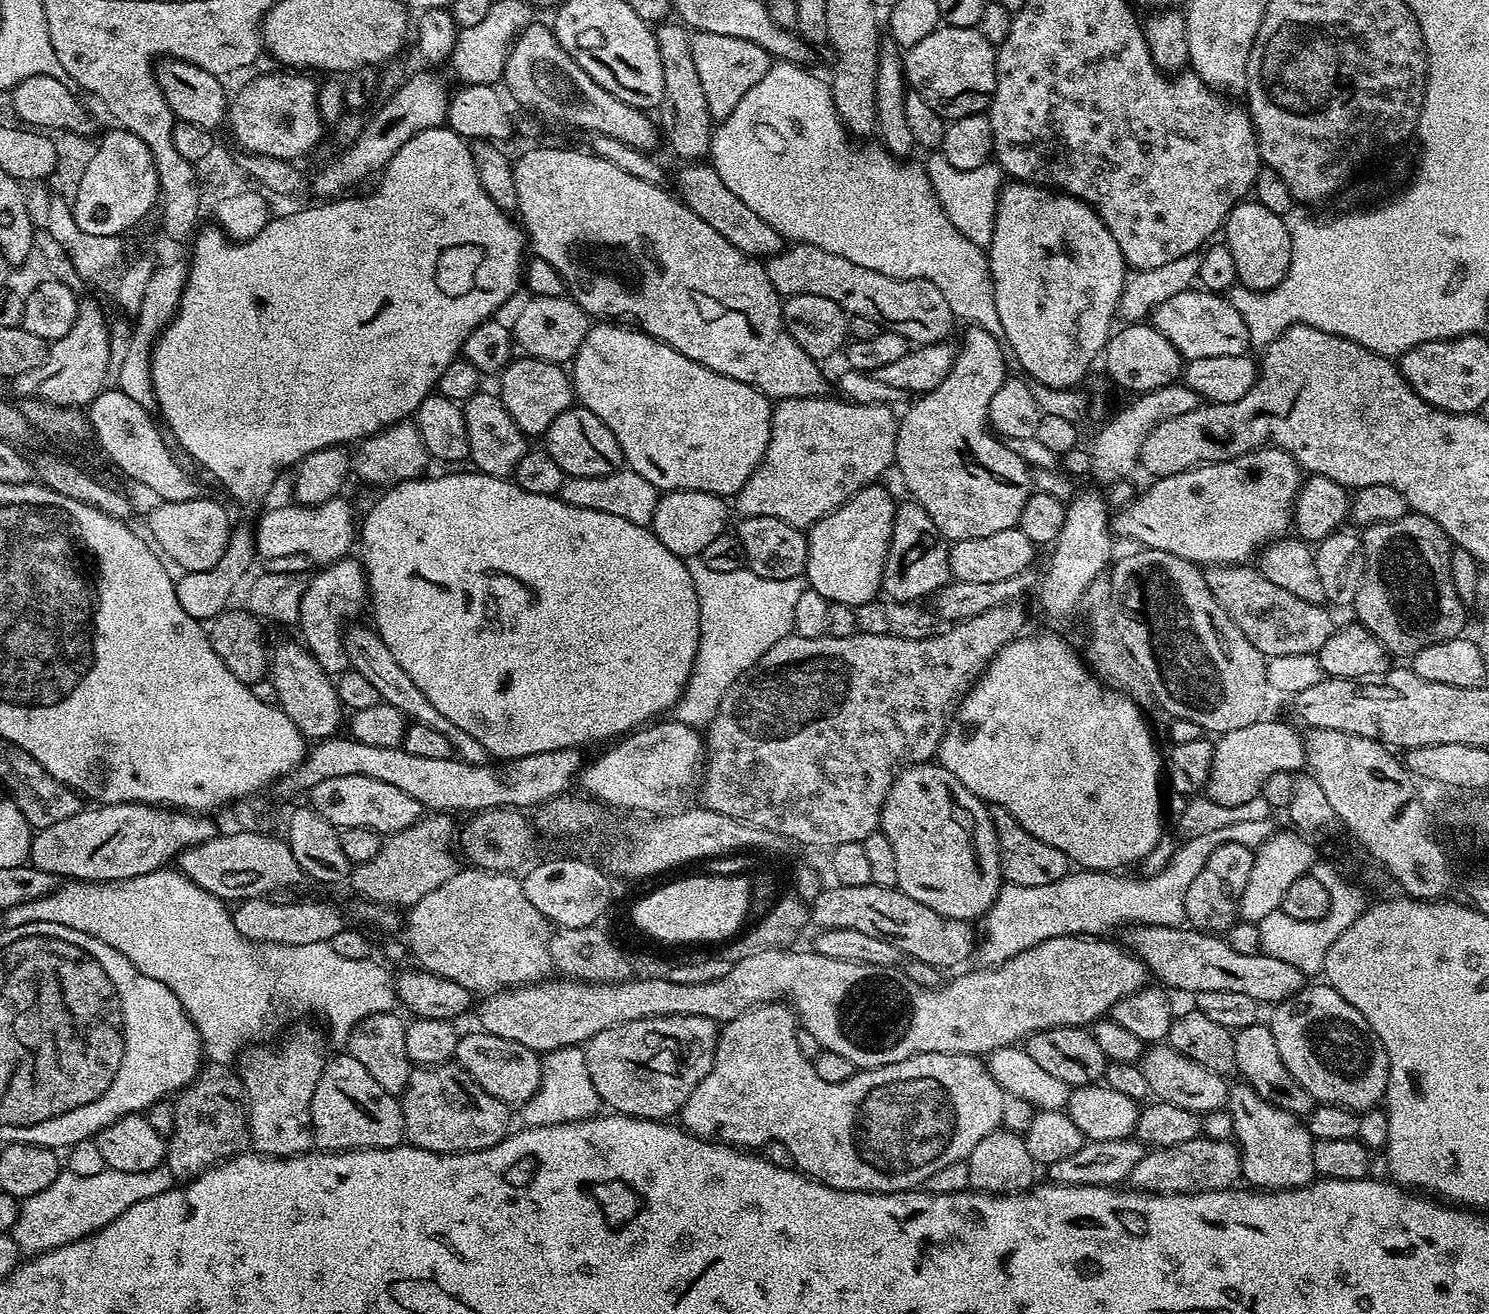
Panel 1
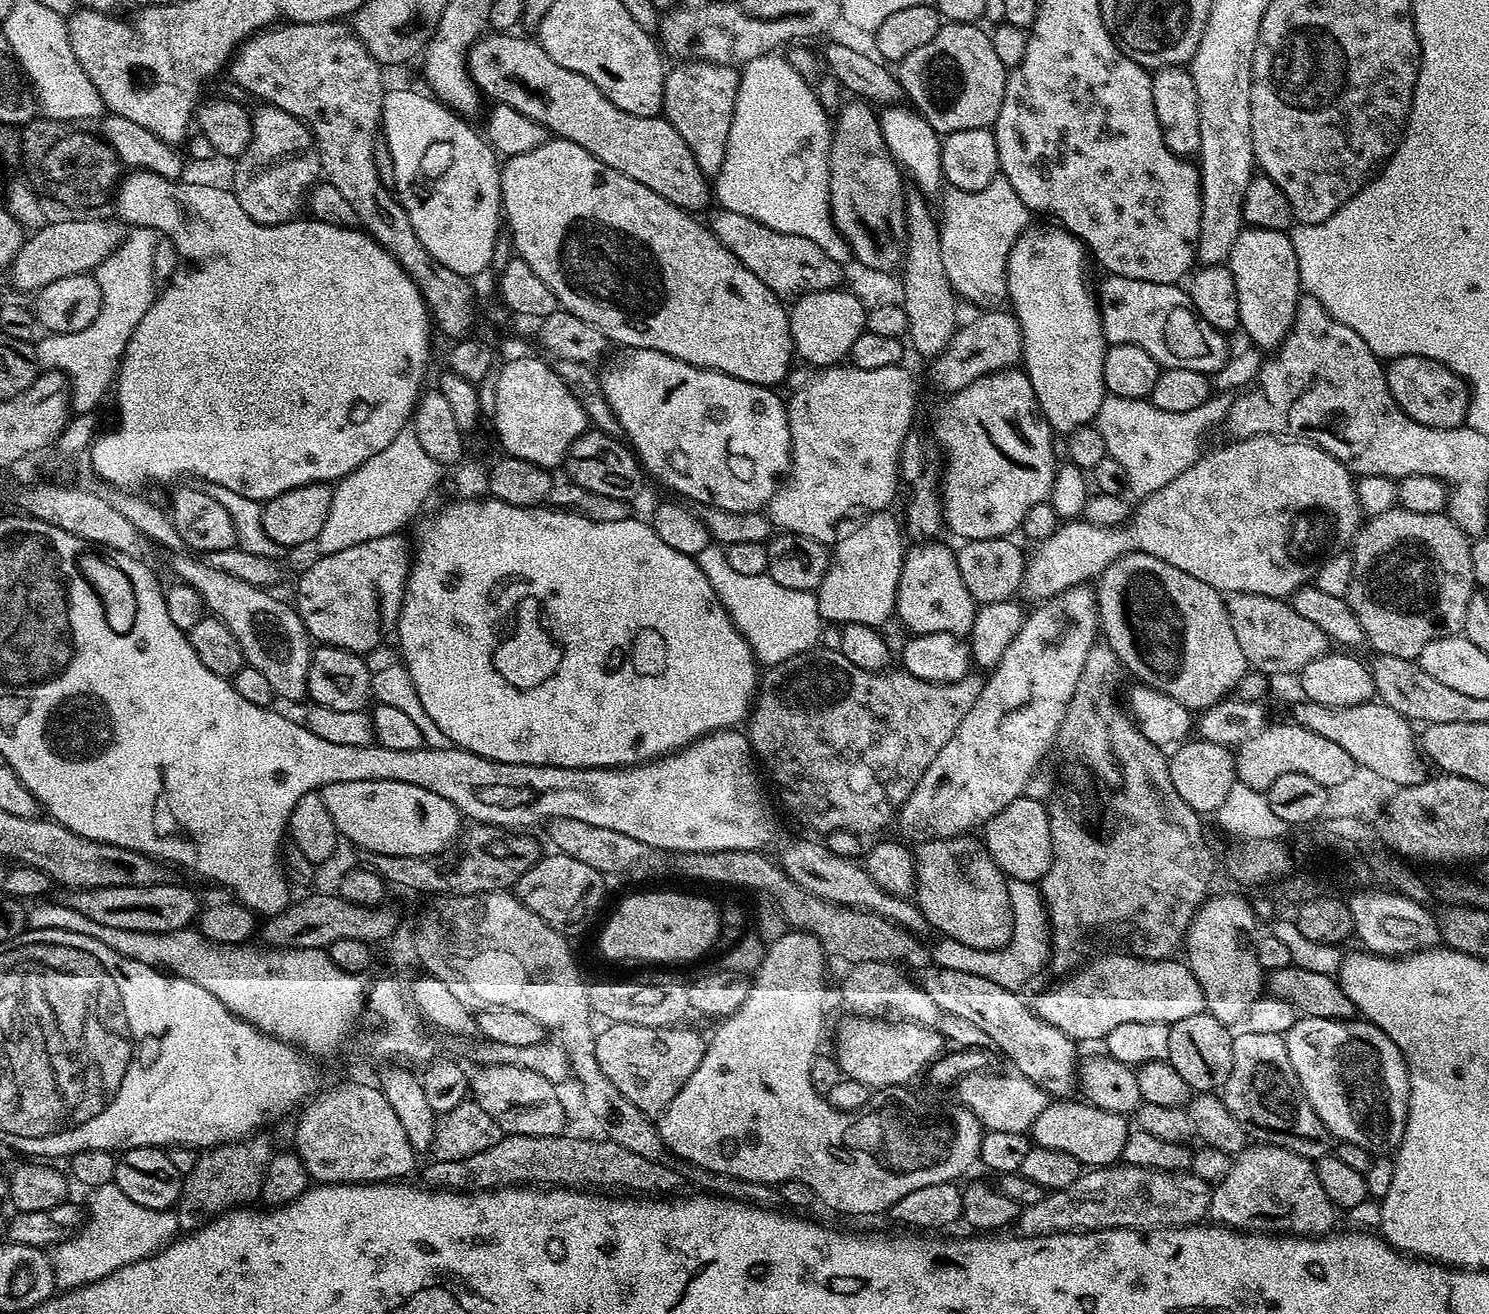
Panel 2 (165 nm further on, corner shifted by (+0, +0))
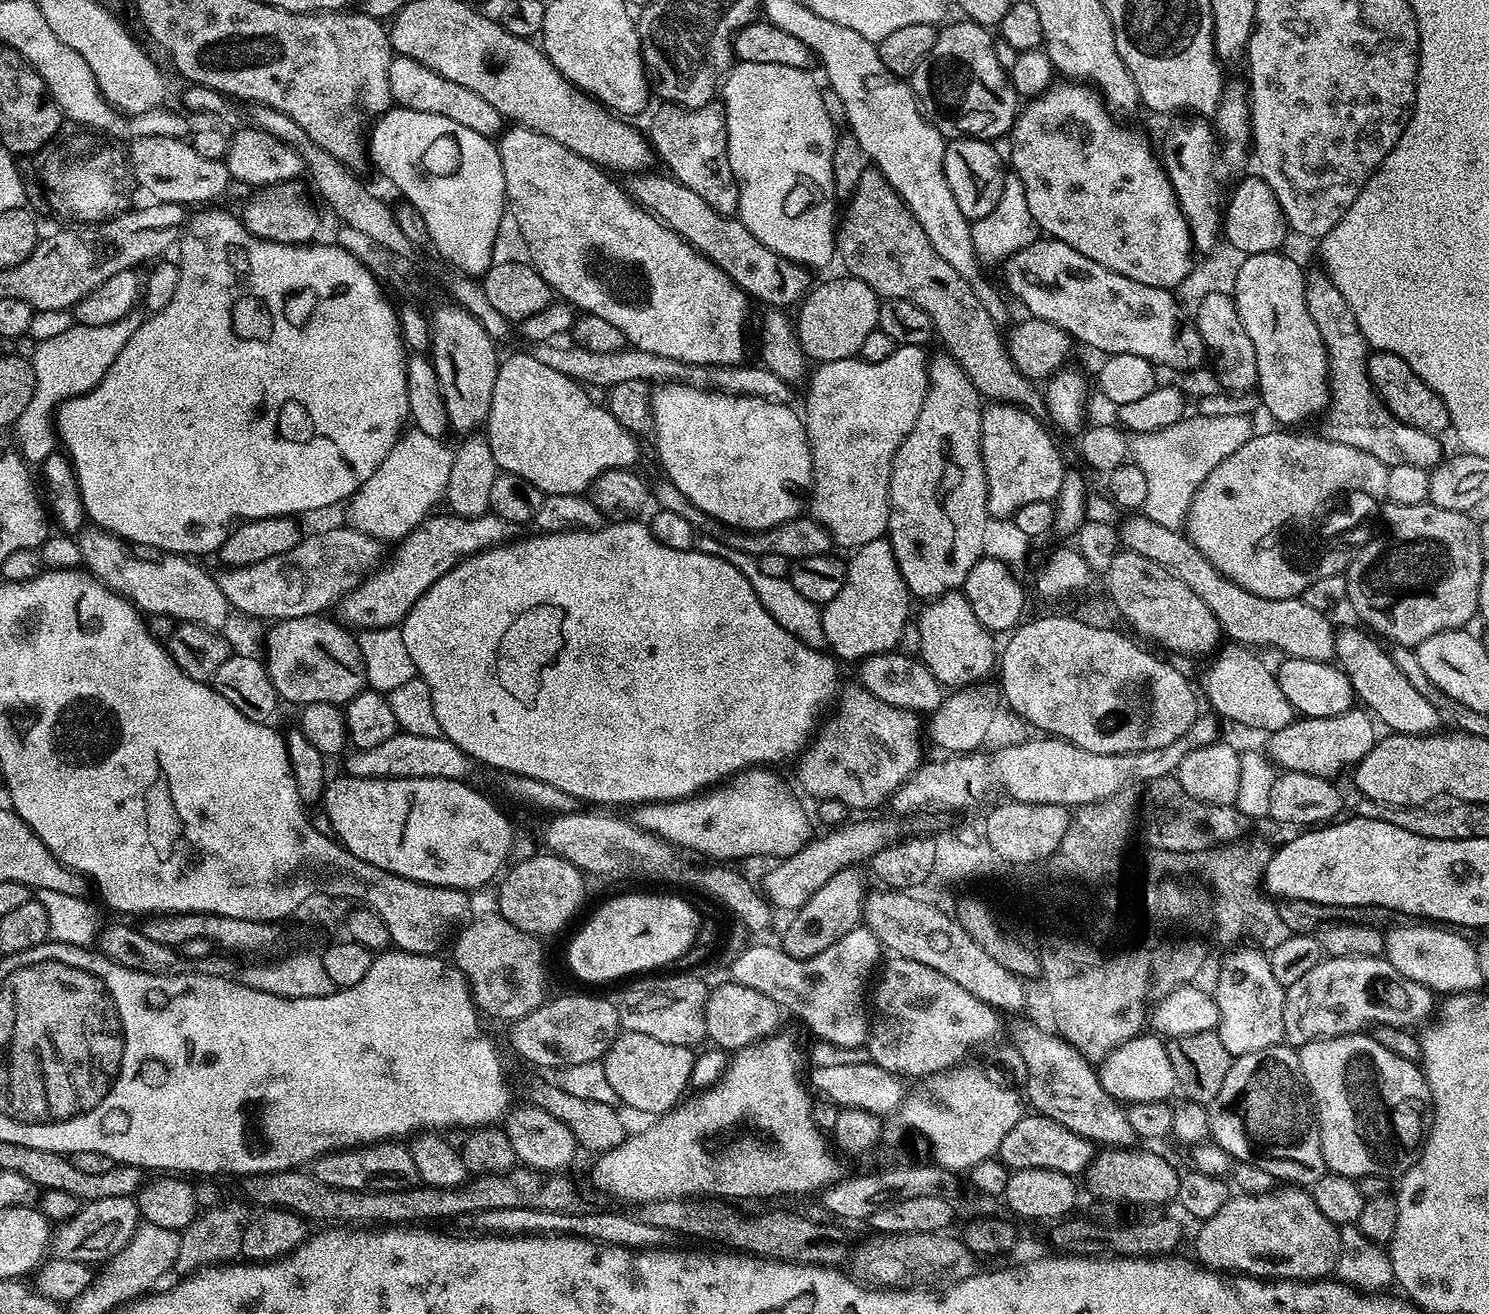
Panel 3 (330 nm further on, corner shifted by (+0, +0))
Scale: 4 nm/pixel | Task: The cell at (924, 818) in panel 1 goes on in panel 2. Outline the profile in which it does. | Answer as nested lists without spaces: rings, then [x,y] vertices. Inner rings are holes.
[[[968,834],[928,838],[919,849],[915,849],[916,858],[916,894],[915,903],[920,905],[922,914],[928,919],[928,928],[940,931],[941,937],[957,940],[978,950],[1004,948],[1010,942],[1012,933],[1012,907],[1008,893],[1008,877],[990,858],[988,849],[979,839],[971,840]]]

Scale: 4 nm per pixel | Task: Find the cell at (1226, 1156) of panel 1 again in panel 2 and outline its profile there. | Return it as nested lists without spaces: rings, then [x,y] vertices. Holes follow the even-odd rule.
[[[1117,1162],[1111,1166],[1081,1171],[1079,1178],[1057,1192],[1048,1192],[1042,1202],[1023,1209],[1016,1218],[1015,1231],[1025,1236],[1049,1236],[1055,1232],[1097,1232],[1103,1228],[1186,1228],[1201,1223],[1208,1216],[1213,1185],[1202,1182],[1191,1170],[1187,1172],[1159,1172]]]

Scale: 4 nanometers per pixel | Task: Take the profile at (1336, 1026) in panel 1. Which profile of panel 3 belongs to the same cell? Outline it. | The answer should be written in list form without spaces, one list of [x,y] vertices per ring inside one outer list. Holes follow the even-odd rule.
[[[1372,1034],[1323,1036],[1321,1040],[1303,1044],[1298,1051],[1302,1074],[1315,1104],[1327,1171],[1353,1178],[1399,1178],[1409,1172],[1416,1165],[1416,1157],[1426,1139],[1426,1121],[1432,1102],[1421,1065],[1386,1050]]]

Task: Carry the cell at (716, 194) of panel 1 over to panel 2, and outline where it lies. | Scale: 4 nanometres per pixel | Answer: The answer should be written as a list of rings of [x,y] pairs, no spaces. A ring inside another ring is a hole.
[[[485,34],[469,47],[468,73],[481,93],[487,99],[489,96],[489,101],[514,106],[518,114],[526,114],[526,118],[541,124],[553,137],[582,146],[582,150],[594,154],[598,162],[618,170],[618,174],[626,174],[626,178],[634,178],[634,182],[642,182],[642,186],[654,190],[654,194],[662,194],[662,198],[674,202],[674,206],[686,212],[700,214],[708,200],[710,204],[709,177],[698,166],[694,154],[690,154],[690,146],[682,142],[682,134],[678,134],[678,130],[674,130],[663,115],[639,116],[614,106],[614,102],[602,95],[594,82],[574,70],[558,66],[558,62],[546,54],[539,39],[527,40],[524,36],[516,35],[520,34]]]

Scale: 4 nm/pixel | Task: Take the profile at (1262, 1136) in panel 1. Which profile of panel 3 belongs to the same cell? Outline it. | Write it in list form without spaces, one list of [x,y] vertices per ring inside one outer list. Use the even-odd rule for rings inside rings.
[[[1276,1186],[1271,1192],[1258,1194],[1257,1196],[1236,1194],[1228,1199],[1226,1206],[1214,1214],[1214,1218],[1203,1221],[1196,1232],[1196,1253],[1195,1259],[1203,1264],[1205,1268],[1211,1268],[1213,1272],[1222,1272],[1225,1274],[1239,1274],[1241,1276],[1257,1276],[1259,1280],[1323,1280],[1331,1277],[1336,1271],[1336,1263],[1339,1254],[1339,1236],[1340,1228],[1322,1210],[1318,1210],[1311,1191],[1304,1186]]]

